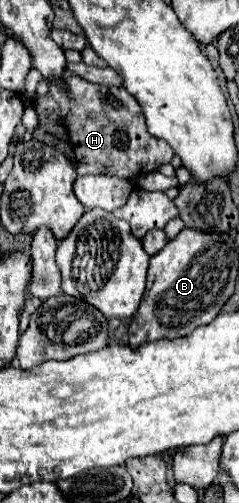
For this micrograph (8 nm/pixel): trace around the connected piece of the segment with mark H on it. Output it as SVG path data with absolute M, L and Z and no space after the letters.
M65 70L63 78L67 90L49 82L49 94L37 96L35 108L39 114L39 126L33 132L33 138L65 152L75 164L79 176L105 172L109 176L137 178L171 162L175 154L173 148L165 140L149 134L143 110L125 88L115 90L113 94L109 92L107 96L101 86L79 78L71 70Z

